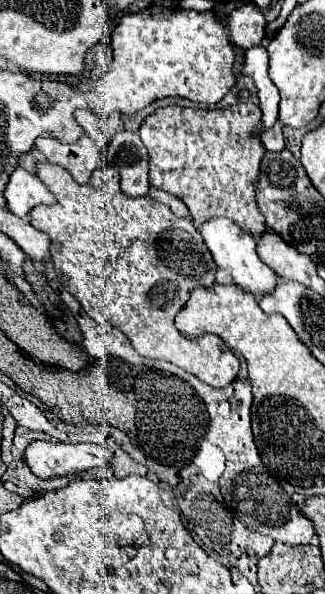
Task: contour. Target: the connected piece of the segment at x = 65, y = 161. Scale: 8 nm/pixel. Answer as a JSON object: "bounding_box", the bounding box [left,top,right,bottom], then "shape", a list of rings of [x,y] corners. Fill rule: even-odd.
{"bounding_box":[36,135,102,185],"shape":[[[82,135],[76,143],[60,143],[58,139],[36,139],[36,149],[40,149],[50,163],[56,163],[70,171],[80,185],[88,183],[92,173],[102,167],[100,149],[88,135]]]}

